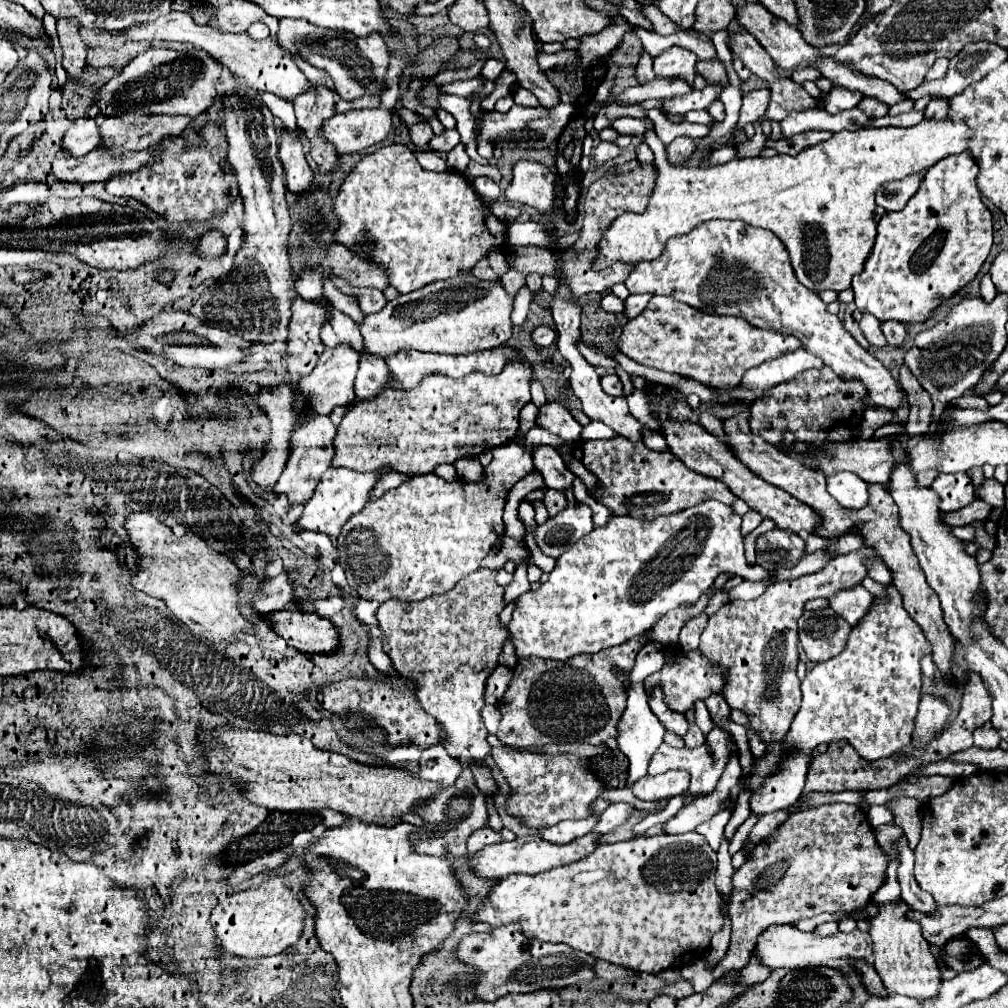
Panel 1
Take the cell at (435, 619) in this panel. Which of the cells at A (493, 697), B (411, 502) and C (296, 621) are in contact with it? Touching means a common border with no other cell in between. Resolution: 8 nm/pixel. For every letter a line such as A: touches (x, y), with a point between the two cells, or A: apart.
A: touches (485, 683)
B: touches (431, 595)
C: apart

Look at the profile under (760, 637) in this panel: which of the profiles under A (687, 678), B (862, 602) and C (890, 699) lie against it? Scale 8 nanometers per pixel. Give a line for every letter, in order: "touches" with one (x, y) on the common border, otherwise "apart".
A: touches (717, 666)
B: touches (843, 589)
C: touches (796, 712)

